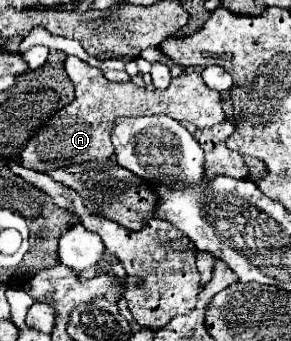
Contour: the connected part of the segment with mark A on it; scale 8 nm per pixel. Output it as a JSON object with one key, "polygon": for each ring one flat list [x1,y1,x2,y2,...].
{"polygon":[[77,57,65,59,65,71,75,85,75,99,71,105,65,105,47,123,27,141,27,147,21,151,21,165,39,173,47,173,57,167,67,167,71,163,85,161,107,161,113,155,111,145,111,127,115,119,123,115,171,115,177,121,189,121,197,129,213,127,225,121,221,109,221,97,217,91,209,89,199,73,179,75,163,91,137,87,135,83,111,83,99,69,87,65]]}

